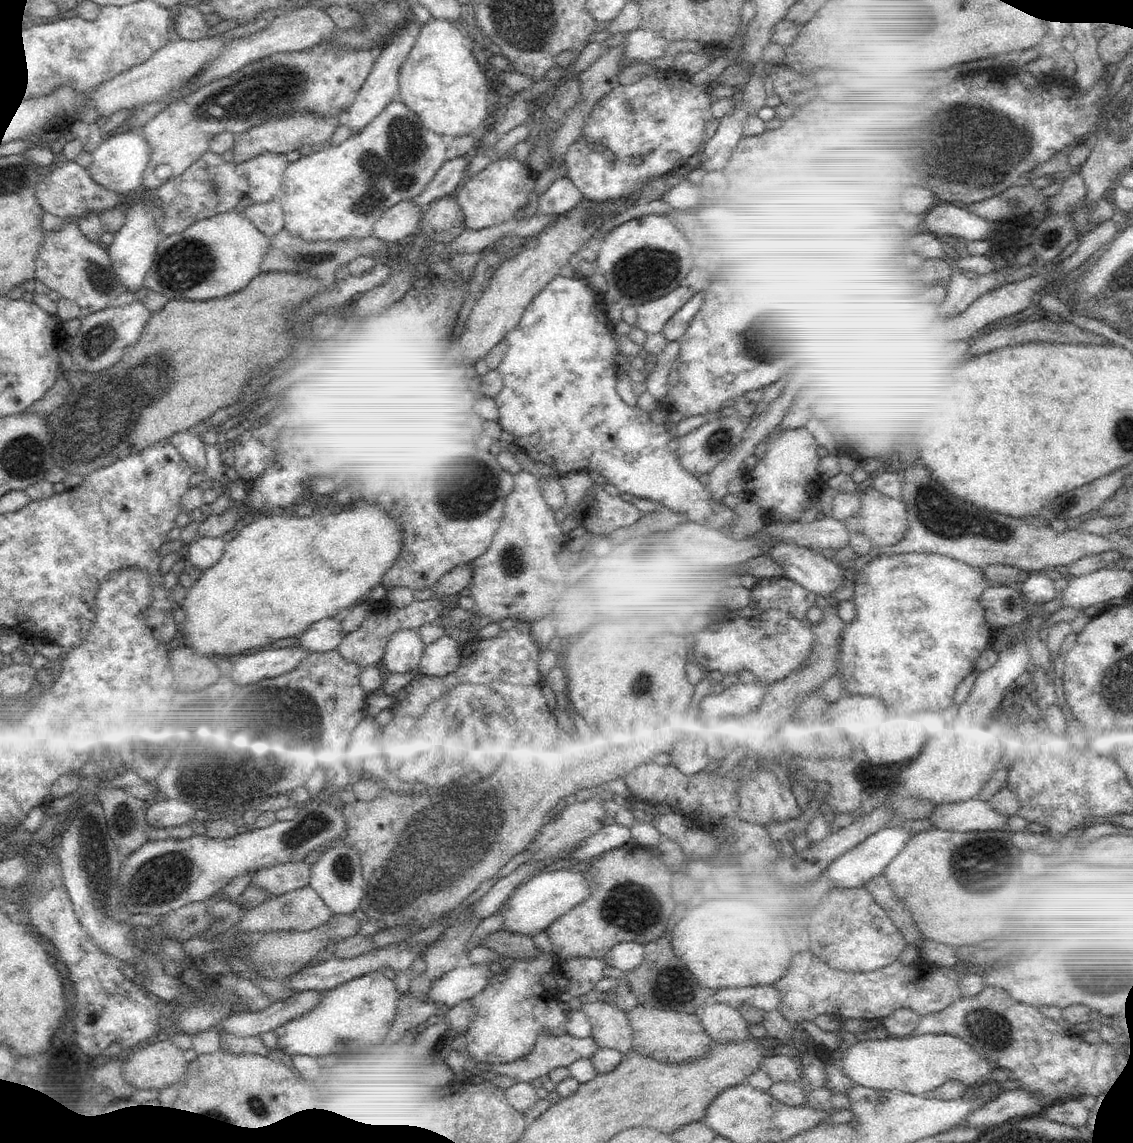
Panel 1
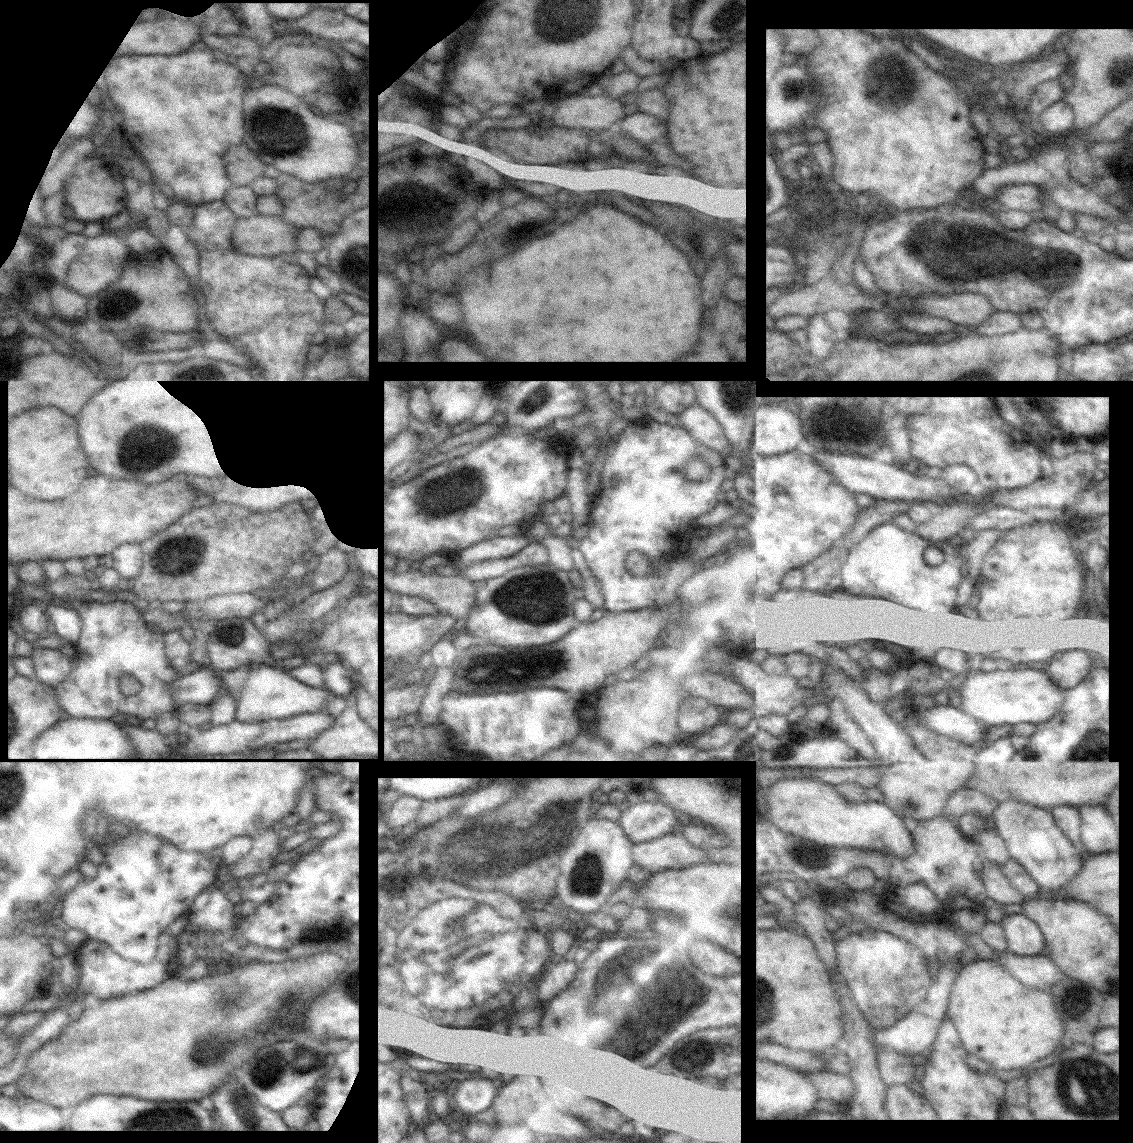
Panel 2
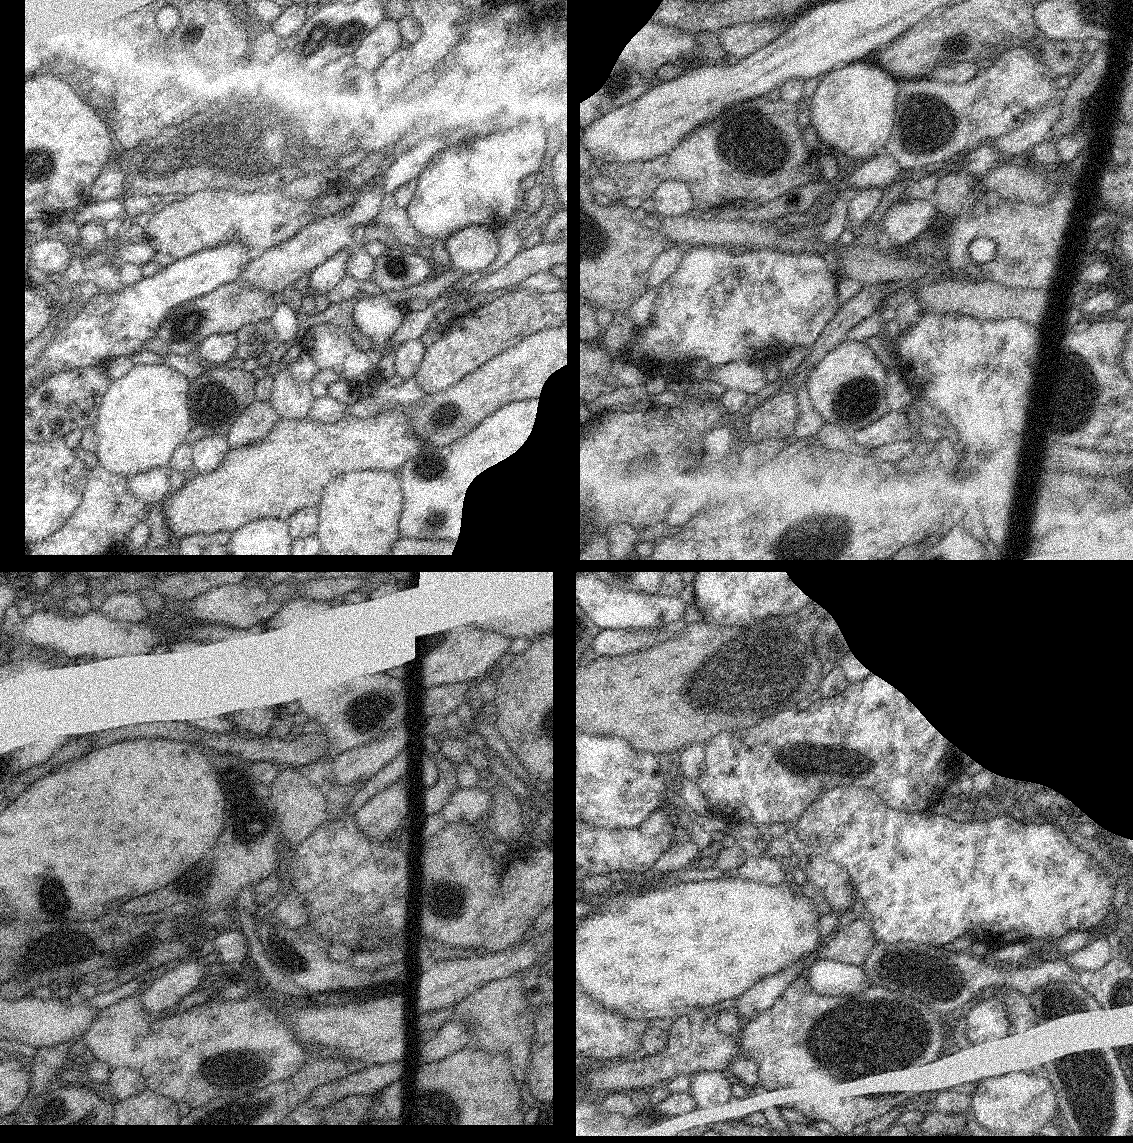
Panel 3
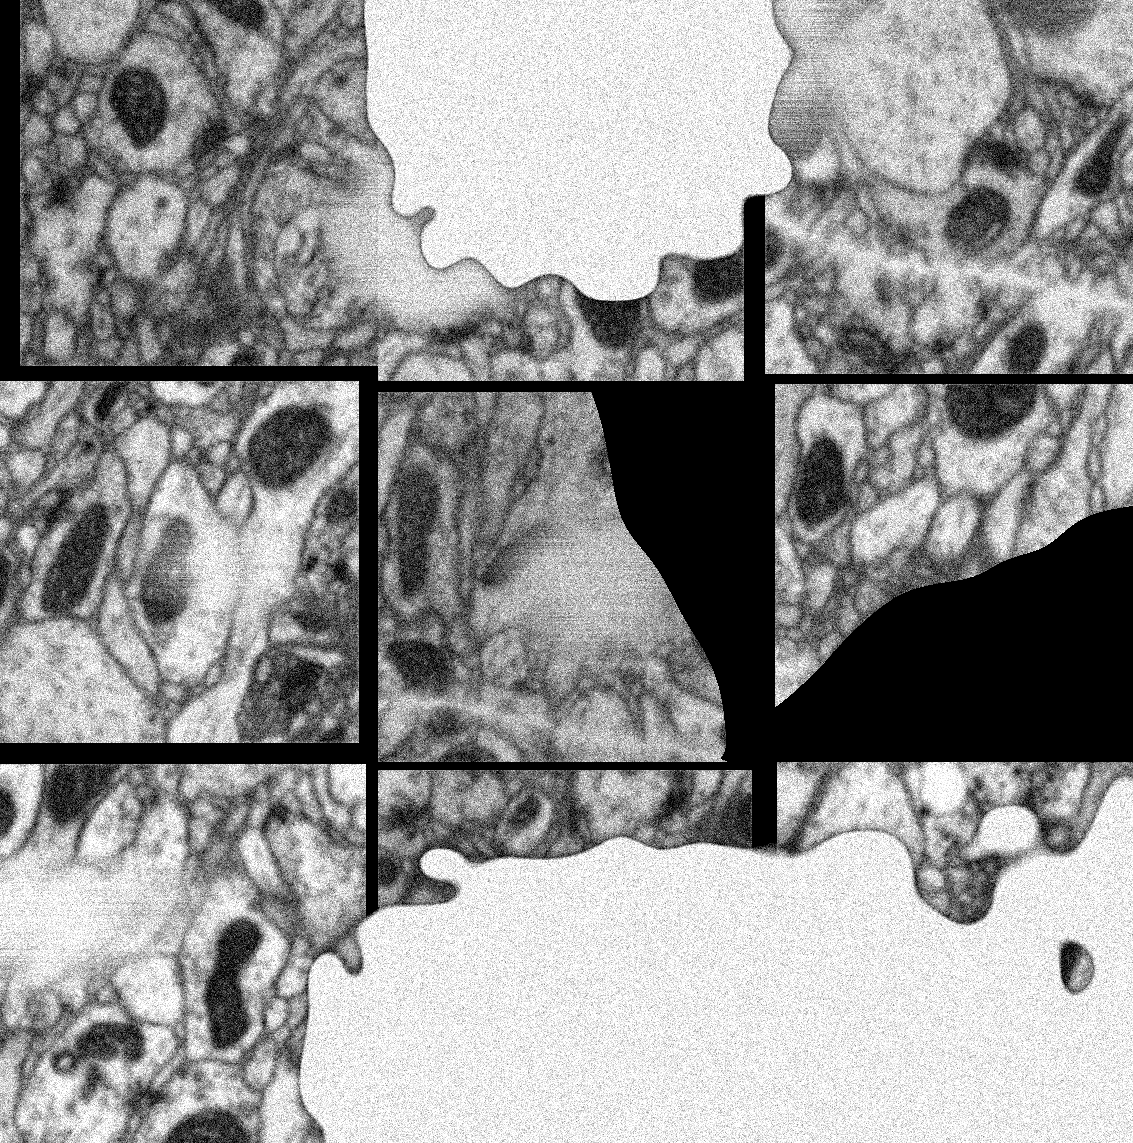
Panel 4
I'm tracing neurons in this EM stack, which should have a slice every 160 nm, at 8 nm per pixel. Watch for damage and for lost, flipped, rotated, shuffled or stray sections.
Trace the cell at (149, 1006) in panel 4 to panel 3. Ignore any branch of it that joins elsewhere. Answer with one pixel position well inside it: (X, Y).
(854, 107)

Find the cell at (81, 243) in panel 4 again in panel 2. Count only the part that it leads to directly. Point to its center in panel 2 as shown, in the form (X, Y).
(112, 637)

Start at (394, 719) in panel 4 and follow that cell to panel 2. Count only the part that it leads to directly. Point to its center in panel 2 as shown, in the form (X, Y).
(1086, 292)

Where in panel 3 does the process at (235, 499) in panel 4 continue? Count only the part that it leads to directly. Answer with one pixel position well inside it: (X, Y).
(988, 1024)

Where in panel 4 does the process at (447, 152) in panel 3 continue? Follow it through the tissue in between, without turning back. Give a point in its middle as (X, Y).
(14, 385)

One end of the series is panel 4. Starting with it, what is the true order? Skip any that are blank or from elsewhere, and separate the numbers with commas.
4, 2, 1, 3

